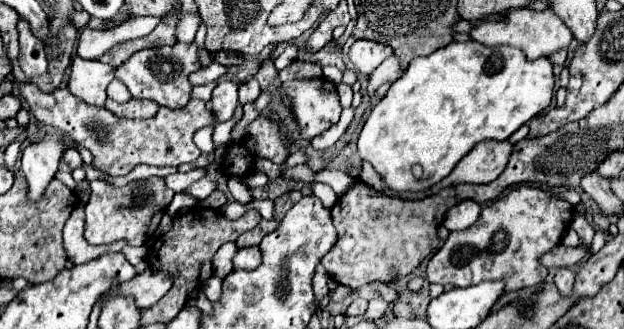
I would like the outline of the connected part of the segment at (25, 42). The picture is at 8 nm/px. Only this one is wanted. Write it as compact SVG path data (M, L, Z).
M19 16L19 22L17 22L17 30L19 30L19 66L21 70L25 72L25 76L33 78L33 76L41 76L47 66L49 66L49 58L45 54L45 46L43 42L39 42L31 28L29 28L29 22L23 20Z

